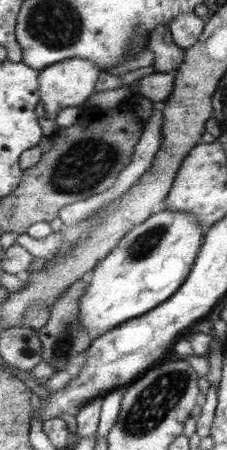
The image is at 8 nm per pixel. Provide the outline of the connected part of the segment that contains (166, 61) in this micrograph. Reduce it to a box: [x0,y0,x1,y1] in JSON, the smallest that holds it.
[146,25,185,73]

